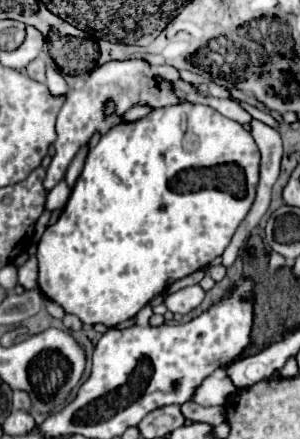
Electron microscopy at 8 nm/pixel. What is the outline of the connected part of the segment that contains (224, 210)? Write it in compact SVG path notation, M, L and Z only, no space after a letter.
M181 102L175 106L155 108L137 122L113 126L111 130L107 130L107 134L101 136L97 146L93 146L89 150L83 172L77 178L59 220L55 224L47 226L47 230L43 232L43 236L39 240L39 246L37 246L39 288L43 294L47 294L49 300L63 306L67 314L79 316L83 320L83 324L115 326L119 322L125 322L125 320L133 318L145 304L149 304L151 298L161 294L165 290L165 286L169 286L171 282L175 282L195 270L203 270L213 258L223 254L223 250L227 248L237 226L243 222L243 218L251 210L251 204L255 200L257 182L259 182L259 148L255 146L255 140L239 122L225 118L211 106Z

